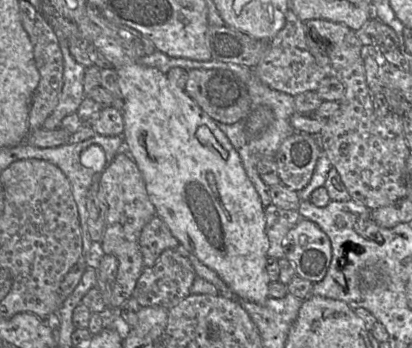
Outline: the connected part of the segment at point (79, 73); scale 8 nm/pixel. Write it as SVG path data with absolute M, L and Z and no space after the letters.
M55 30L63 54L63 87L59 102L53 112L46 118L42 129L54 130L61 126L62 119L77 112L84 94L85 67L78 63L70 53L68 39L62 31Z

